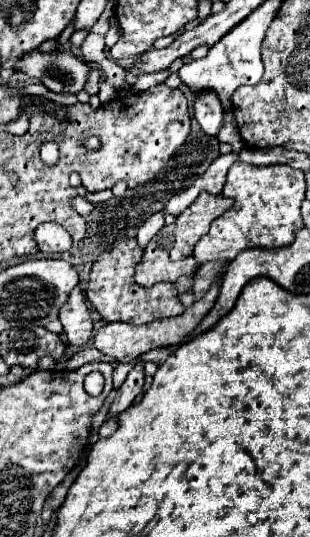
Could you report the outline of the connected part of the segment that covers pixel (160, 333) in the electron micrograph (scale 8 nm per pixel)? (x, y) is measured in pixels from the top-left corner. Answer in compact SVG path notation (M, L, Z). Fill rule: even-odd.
M212 286L212 290L208 290L208 294L194 302L194 306L190 306L182 316L176 316L176 318L166 318L166 320L160 320L160 322L150 322L148 326L128 326L126 322L112 322L112 324L106 324L98 330L98 336L94 336L94 342L92 346L96 350L100 350L102 354L114 358L116 362L130 362L142 354L146 354L148 350L154 350L154 348L168 348L168 346L180 346L186 342L186 338L196 330L196 326L202 322L202 318L212 310L216 298L218 298L218 292L220 292L220 286Z

